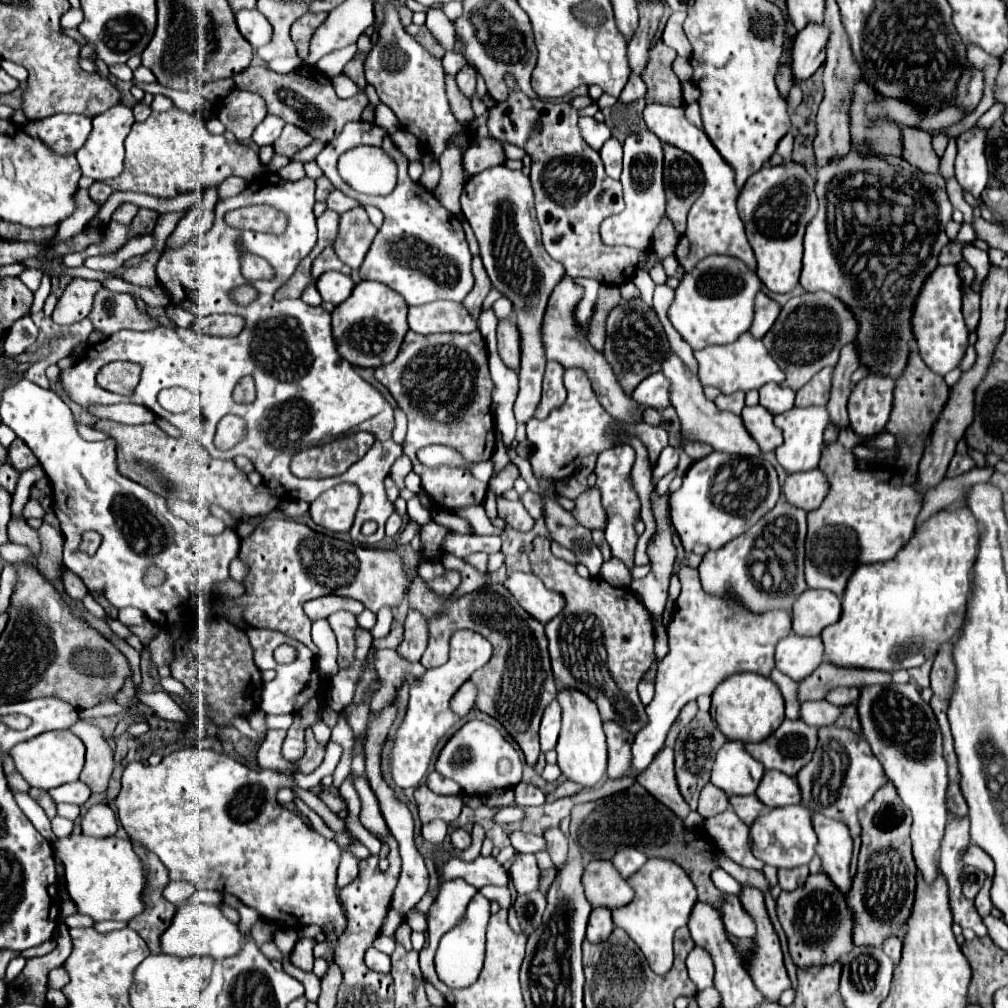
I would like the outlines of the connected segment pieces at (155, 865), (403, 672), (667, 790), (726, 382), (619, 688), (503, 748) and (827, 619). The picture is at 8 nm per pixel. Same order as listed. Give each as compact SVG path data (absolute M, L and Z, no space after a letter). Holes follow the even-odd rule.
M134 845L136 853L142 857L142 861L146 863L150 877L148 877L148 885L144 891L144 903L146 909L136 915L128 927L146 941L146 945L150 947L152 953L160 953L160 937L162 933L168 929L168 925L172 923L172 917L176 913L176 905L172 905L170 901L166 901L162 897L162 889L168 883L168 871L166 867L162 867L160 859L156 855L152 855L150 851L142 849L140 845Z
M380 649L376 653L376 671L378 671L382 685L372 695L370 715L378 715L378 711L382 711L382 707L390 705L396 699L398 689L402 687L402 683L408 675L419 677L426 669L420 663L412 663L406 657L398 655L394 649Z
M664 747L636 781L646 787L662 805L670 807L670 811L674 811L680 819L686 819L690 807L678 791L678 781L674 779L674 751L670 747Z
M742 333L734 343L730 345L710 345L706 349L694 351L694 357L700 365L698 377L702 385L712 385L718 387L722 393L734 393L734 391L750 391L750 389L760 389L762 385L774 381L782 383L784 381L784 371L778 369L774 359L770 359L766 347L762 345L760 339L754 339L750 333Z
M544 537L534 539L534 551L530 553L530 561L532 561L532 573L540 577L548 589L562 593L566 599L564 611L546 623L552 673L554 673L558 691L570 691L570 689L582 691L586 697L590 697L598 705L598 711L604 723L614 721L628 733L636 735L642 727L646 727L646 709L638 697L636 685L656 659L654 631L652 631L652 621L648 611L642 607L638 597L632 595L630 589L612 587L600 577L588 577L588 579L580 577L572 563L564 563L562 559L550 553L550 539L544 539Z
M468 721L442 749L438 761L436 761L436 771L452 781L456 781L462 787L464 795L470 797L486 797L492 791L500 789L512 789L520 783L522 779L522 761L516 753L516 749L502 737L502 733L494 727L488 725L486 721ZM502 761L510 763L508 771L500 771Z
M806 589L792 607L792 627L798 635L820 635L824 627L836 623L842 601L830 591Z

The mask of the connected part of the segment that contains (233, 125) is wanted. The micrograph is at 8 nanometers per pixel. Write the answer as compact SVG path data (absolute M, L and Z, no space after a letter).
M232 89L228 97L222 99L218 119L224 123L226 131L232 131L240 143L250 143L256 125L266 117L264 99L256 93Z

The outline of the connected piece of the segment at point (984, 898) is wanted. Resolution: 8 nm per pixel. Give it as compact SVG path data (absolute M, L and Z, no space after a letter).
M990 879L984 883L984 887L980 889L980 893L976 895L974 903L976 903L976 911L978 911L980 915L990 915L990 911L994 909L994 905L992 905L992 901L990 901Z

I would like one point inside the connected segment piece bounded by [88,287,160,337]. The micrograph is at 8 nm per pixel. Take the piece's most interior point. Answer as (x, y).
(112, 311)

